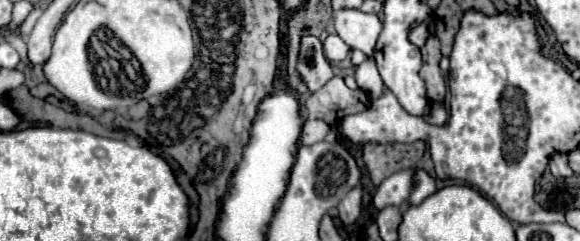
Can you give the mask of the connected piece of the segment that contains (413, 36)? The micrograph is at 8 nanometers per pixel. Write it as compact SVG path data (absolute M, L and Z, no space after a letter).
M413 23L409 36L410 42L419 48L422 47L427 40L427 38L423 39L423 35L425 35L425 25Z

